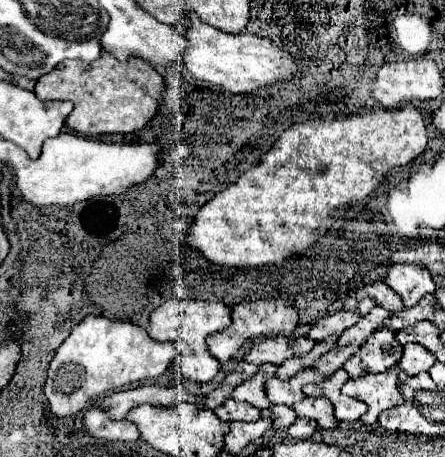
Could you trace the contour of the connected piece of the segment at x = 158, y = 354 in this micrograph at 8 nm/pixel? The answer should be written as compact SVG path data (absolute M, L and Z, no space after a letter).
M88 315L58 347L48 369L44 393L56 417L76 415L78 411L84 411L86 405L90 405L88 401L98 399L98 395L106 395L110 389L120 389L130 383L160 377L174 363L174 359L174 343L154 341L140 325Z

